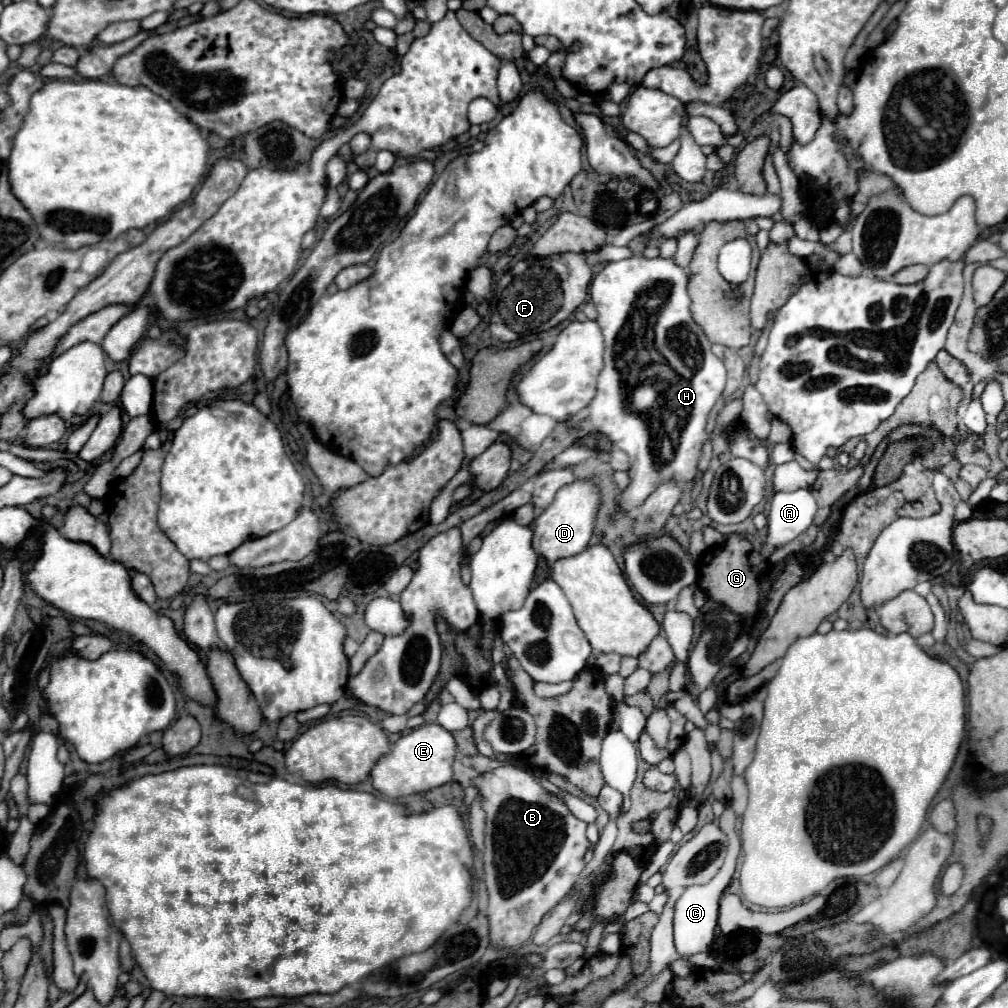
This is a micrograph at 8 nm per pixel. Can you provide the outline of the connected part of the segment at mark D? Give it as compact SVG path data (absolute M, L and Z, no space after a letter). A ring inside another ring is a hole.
M575 480L567 486L563 486L555 500L551 502L549 508L535 520L535 538L533 538L533 548L551 564L559 558L575 556L583 552L593 536L595 528L595 514L597 508L601 506L601 492L595 480Z

